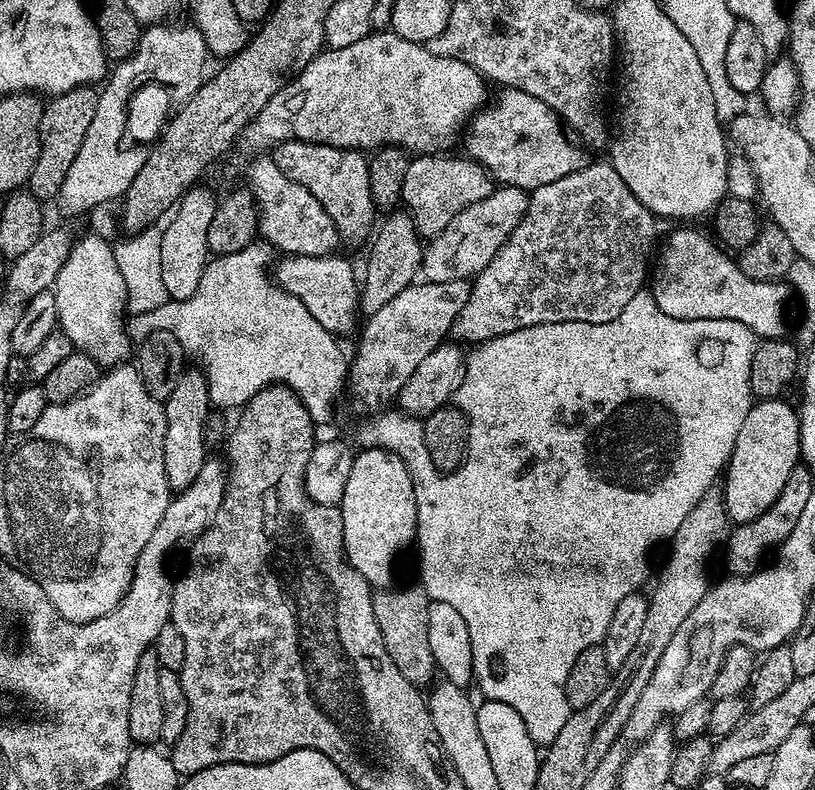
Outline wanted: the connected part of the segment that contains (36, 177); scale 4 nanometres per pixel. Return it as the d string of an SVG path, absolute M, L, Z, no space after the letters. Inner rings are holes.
M85 86L53 96L45 103L40 123L38 162L34 162L34 170L26 185L27 191L33 192L40 201L55 201L59 197L62 182L66 182L66 173L74 158L78 158L78 150L82 150L82 138L86 138L86 130L90 130L90 122L94 122L99 97L100 93L95 87Z

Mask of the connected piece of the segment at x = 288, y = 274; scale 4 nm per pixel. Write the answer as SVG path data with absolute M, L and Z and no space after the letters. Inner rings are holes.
M339 254L326 256L291 256L285 255L281 264L274 268L274 280L277 285L301 300L302 305L310 310L326 328L326 330L341 334L348 332L356 324L358 305L360 302L360 285L358 272L352 269L348 260L343 260Z

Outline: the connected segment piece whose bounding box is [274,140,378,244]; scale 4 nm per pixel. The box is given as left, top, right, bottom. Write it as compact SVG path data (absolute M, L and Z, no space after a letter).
M285 140L276 145L274 159L282 174L300 183L322 204L340 232L341 241L360 244L369 239L373 231L372 215L377 215L378 209L372 203L369 157L363 151L311 144L305 140Z

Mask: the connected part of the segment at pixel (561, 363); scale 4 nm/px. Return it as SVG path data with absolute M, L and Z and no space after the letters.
M641 290L633 298L632 304L618 318L606 322L604 325L592 325L586 321L554 322L548 325L536 325L529 328L514 330L513 333L502 334L484 343L477 343L471 351L467 353L465 359L465 377L462 384L458 386L454 395L455 407L463 412L468 420L468 447L464 453L464 463L455 472L424 472L418 474L416 481L412 483L414 490L419 494L416 501L416 539L415 547L420 547L420 580L424 592L429 601L450 602L458 614L462 614L462 619L466 621L466 630L470 630L470 646L472 647L472 674L475 687L480 687L481 697L484 700L501 700L506 702L506 706L514 706L518 714L526 722L526 730L530 730L530 738L537 746L547 746L558 738L562 726L566 726L567 717L573 713L573 708L568 705L568 695L566 694L566 678L570 678L570 670L574 670L574 662L578 654L587 648L595 648L598 638L603 638L606 630L610 626L610 618L614 618L614 610L618 610L618 602L621 596L628 596L637 591L644 580L644 575L648 572L648 551L655 544L667 541L686 522L686 516L704 494L710 491L717 483L716 479L721 479L722 473L727 469L734 450L734 442L738 438L738 430L742 430L742 422L746 422L746 414L750 414L754 397L752 394L752 383L750 382L750 366L754 362L758 337L750 328L736 320L719 320L710 318L709 320L679 320L678 318L667 317L655 304L655 298L651 291Z

